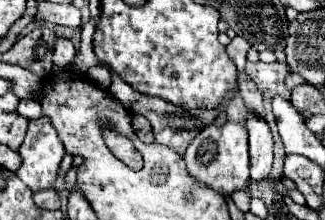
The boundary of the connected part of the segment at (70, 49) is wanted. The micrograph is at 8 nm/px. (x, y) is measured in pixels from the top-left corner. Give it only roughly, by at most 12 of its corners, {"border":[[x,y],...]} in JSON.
{"border":[[67,38],[55,44],[53,63],[68,66],[77,56],[75,46]]}

